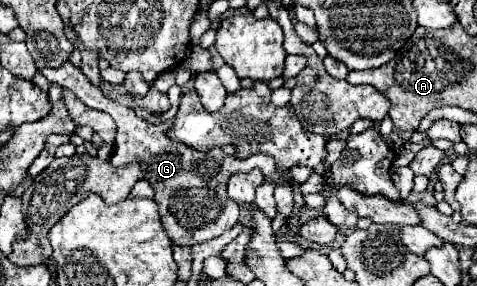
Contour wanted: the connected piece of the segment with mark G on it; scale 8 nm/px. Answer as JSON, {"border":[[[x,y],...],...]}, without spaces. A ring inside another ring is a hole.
{"border":[[[64,63],[60,69],[44,69],[42,71],[50,83],[58,83],[66,89],[70,89],[82,103],[86,103],[92,109],[108,113],[116,125],[116,141],[114,141],[114,153],[110,157],[110,163],[114,167],[120,167],[124,163],[130,163],[132,159],[138,159],[142,165],[146,181],[156,191],[154,201],[160,207],[162,225],[168,231],[168,237],[174,245],[198,245],[208,239],[214,239],[222,235],[224,231],[232,229],[238,223],[238,203],[232,201],[226,195],[226,181],[228,175],[236,171],[248,171],[262,167],[262,173],[268,175],[268,179],[274,175],[276,165],[272,163],[272,157],[268,155],[250,155],[248,159],[236,159],[232,155],[226,155],[222,149],[212,149],[208,153],[196,151],[184,143],[172,141],[166,137],[166,131],[172,127],[172,121],[152,125],[136,113],[108,97],[100,91],[100,87],[94,87],[82,71],[78,71],[72,63]]]}

